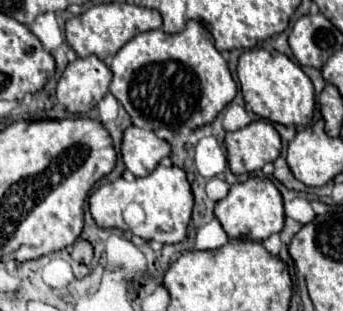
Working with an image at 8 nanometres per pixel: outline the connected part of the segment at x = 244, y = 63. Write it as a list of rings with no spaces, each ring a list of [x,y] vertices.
[[[265,48],[245,50],[239,58],[237,76],[241,82],[243,98],[257,116],[269,122],[295,124],[295,126],[307,126],[311,122],[315,110],[313,84],[309,76],[285,54],[277,50],[265,50]]]

